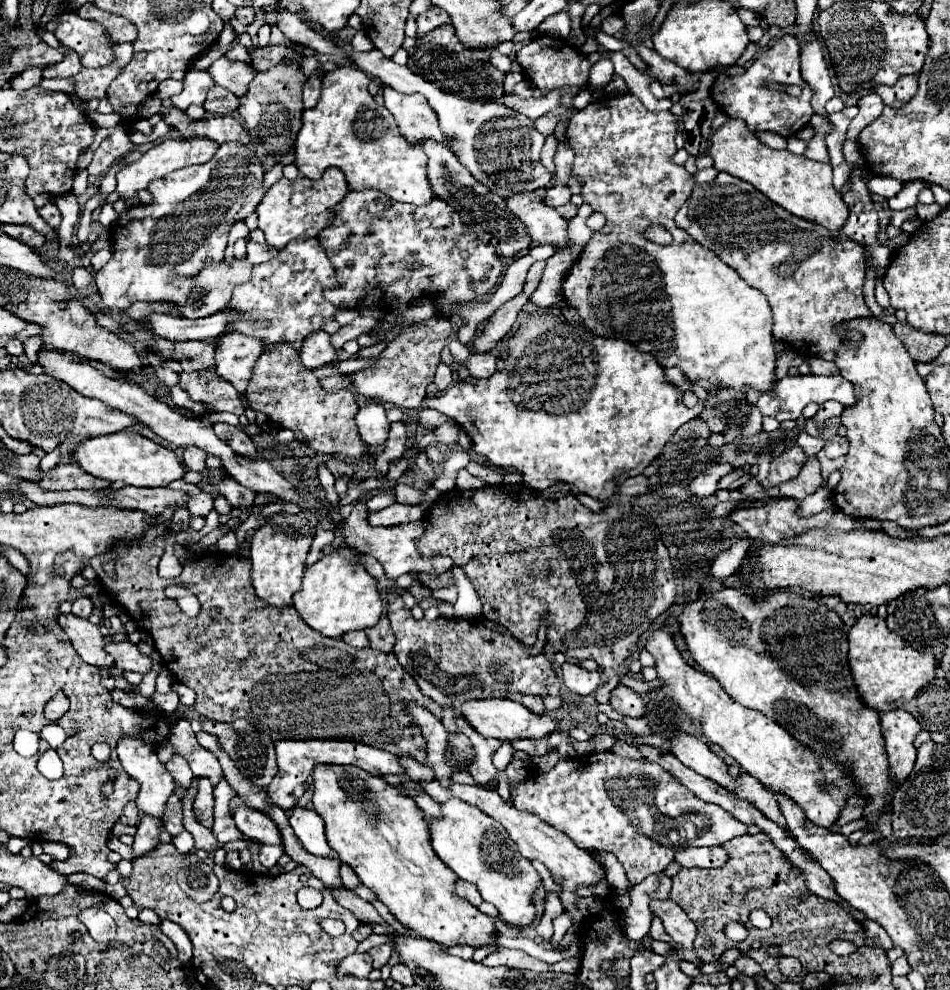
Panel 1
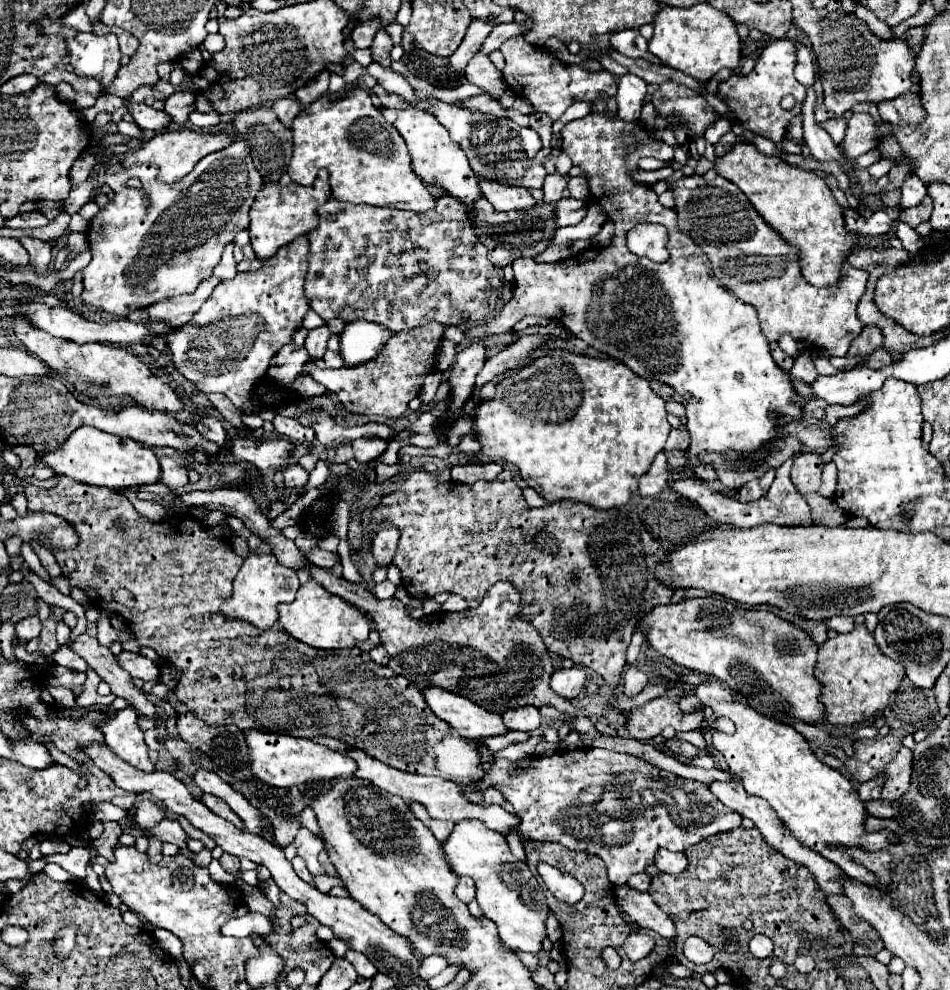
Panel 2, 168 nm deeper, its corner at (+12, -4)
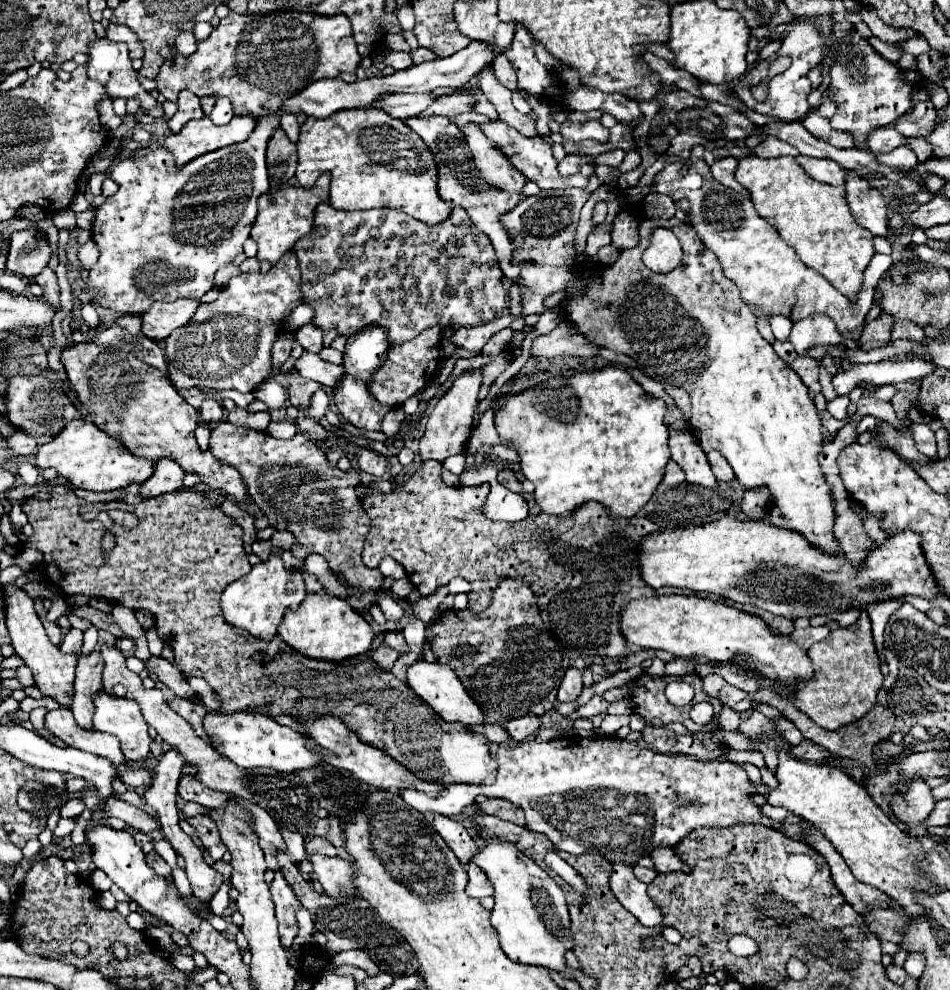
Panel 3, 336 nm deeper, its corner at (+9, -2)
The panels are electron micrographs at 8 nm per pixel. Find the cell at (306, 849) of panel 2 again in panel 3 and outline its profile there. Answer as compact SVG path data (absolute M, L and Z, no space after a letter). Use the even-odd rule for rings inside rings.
M311 854L309 862L313 864L317 880L327 894L331 896L357 894L357 890L353 888L353 882L349 880L347 860L333 860L333 858L323 858L319 854Z

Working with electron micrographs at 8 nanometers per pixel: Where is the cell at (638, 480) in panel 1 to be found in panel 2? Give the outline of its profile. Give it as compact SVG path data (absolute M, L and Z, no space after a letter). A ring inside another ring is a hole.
M660 452L652 464L652 468L640 478L640 496L656 496L660 494L670 482L670 474L668 474L668 462L666 462L666 454Z

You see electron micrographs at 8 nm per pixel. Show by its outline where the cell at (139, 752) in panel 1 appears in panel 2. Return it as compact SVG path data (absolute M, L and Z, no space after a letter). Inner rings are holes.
M128 706L124 710L108 714L98 728L104 734L104 740L110 746L110 750L114 750L114 754L118 754L122 760L136 766L138 770L152 772L154 764L148 758L144 732L138 728L136 720L138 720L136 710Z

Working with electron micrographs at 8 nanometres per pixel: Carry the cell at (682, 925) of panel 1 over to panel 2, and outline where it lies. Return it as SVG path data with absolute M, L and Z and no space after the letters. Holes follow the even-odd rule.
M622 884L616 886L616 902L638 926L654 930L668 940L674 940L674 922L666 914L662 914L648 892L640 892L630 888L628 884Z

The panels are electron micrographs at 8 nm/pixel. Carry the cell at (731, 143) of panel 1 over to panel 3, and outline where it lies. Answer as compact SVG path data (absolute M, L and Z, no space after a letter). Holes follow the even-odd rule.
M751 154L739 160L735 180L749 190L757 214L775 226L779 238L797 252L805 266L817 270L841 294L857 300L863 270L875 250L871 244L873 234L853 218L843 186L813 180L793 156L759 158Z

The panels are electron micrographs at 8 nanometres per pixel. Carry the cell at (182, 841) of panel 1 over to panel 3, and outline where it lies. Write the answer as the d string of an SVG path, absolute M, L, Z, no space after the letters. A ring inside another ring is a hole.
M157 840L155 844L155 850L157 850L157 854L167 862L167 864L171 864L171 866L177 866L175 864L175 850L171 848L171 844L167 842L167 840Z

